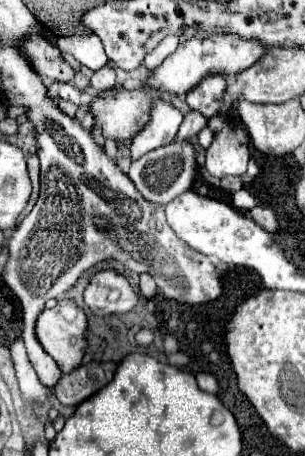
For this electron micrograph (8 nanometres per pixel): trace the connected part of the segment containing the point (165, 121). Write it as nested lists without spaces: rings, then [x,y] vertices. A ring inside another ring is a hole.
[[[154,102],[154,110],[150,114],[150,122],[146,124],[146,130],[142,134],[134,136],[134,142],[130,144],[132,160],[142,158],[154,148],[160,148],[164,144],[174,142],[178,134],[178,126],[182,124],[182,114],[168,102]]]

